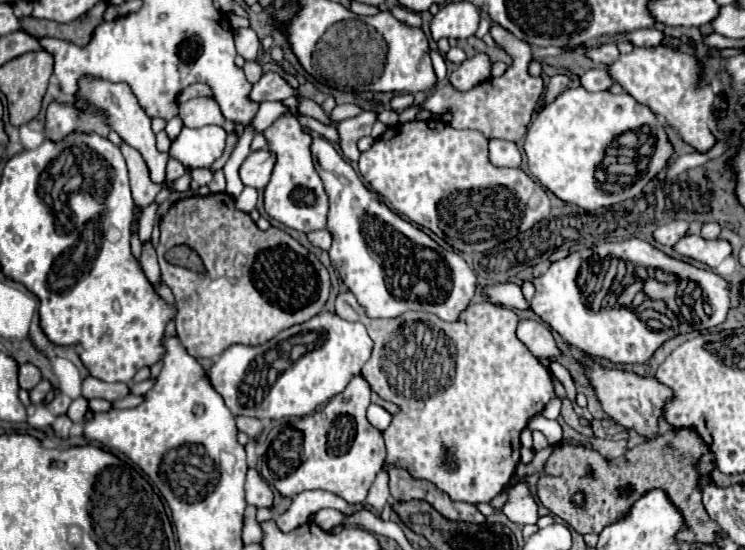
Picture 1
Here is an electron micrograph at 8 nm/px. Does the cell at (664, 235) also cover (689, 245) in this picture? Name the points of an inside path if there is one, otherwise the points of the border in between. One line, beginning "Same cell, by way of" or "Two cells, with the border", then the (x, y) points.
Two cells, with the border (673, 248), (687, 234)

